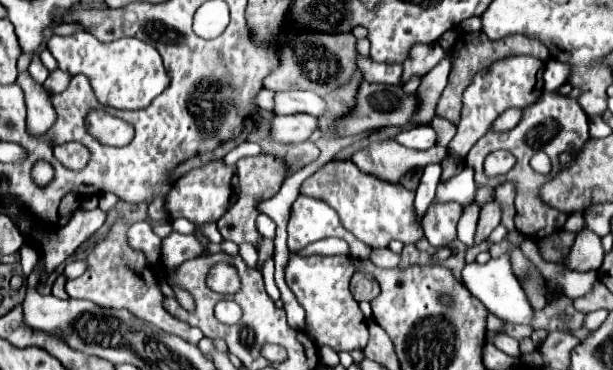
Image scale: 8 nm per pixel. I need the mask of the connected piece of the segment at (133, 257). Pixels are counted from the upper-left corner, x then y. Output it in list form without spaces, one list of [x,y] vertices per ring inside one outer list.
[[[116,223],[110,231],[110,235],[96,245],[96,249],[90,251],[90,255],[86,257],[86,261],[90,263],[90,269],[78,277],[78,279],[70,279],[66,283],[66,291],[70,297],[78,297],[78,299],[88,299],[94,301],[96,305],[102,307],[124,307],[128,309],[132,315],[136,315],[142,321],[148,321],[156,327],[160,327],[162,331],[174,333],[190,343],[198,343],[204,335],[200,329],[174,319],[164,307],[162,307],[162,291],[158,287],[158,281],[154,277],[154,273],[148,269],[146,259],[140,251],[134,251],[128,241],[126,241],[126,231],[128,227],[124,223]]]

